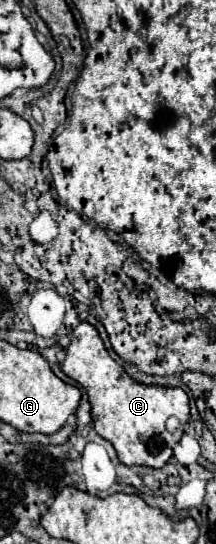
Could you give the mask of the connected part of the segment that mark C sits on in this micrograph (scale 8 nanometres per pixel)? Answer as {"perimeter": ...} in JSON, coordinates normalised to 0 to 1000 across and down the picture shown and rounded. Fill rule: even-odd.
{"perimeter":[[[394,590],[338,605],[310,660],[282,678],[403,719],[440,792],[532,822],[560,851],[727,862],[782,847],[810,814],[838,807],[847,785],[875,774],[875,730],[847,715],[708,711],[606,697],[579,678],[514,660],[477,623],[458,619],[458,608]],[[782,767],[829,770],[829,785],[810,792],[773,789]]]}

